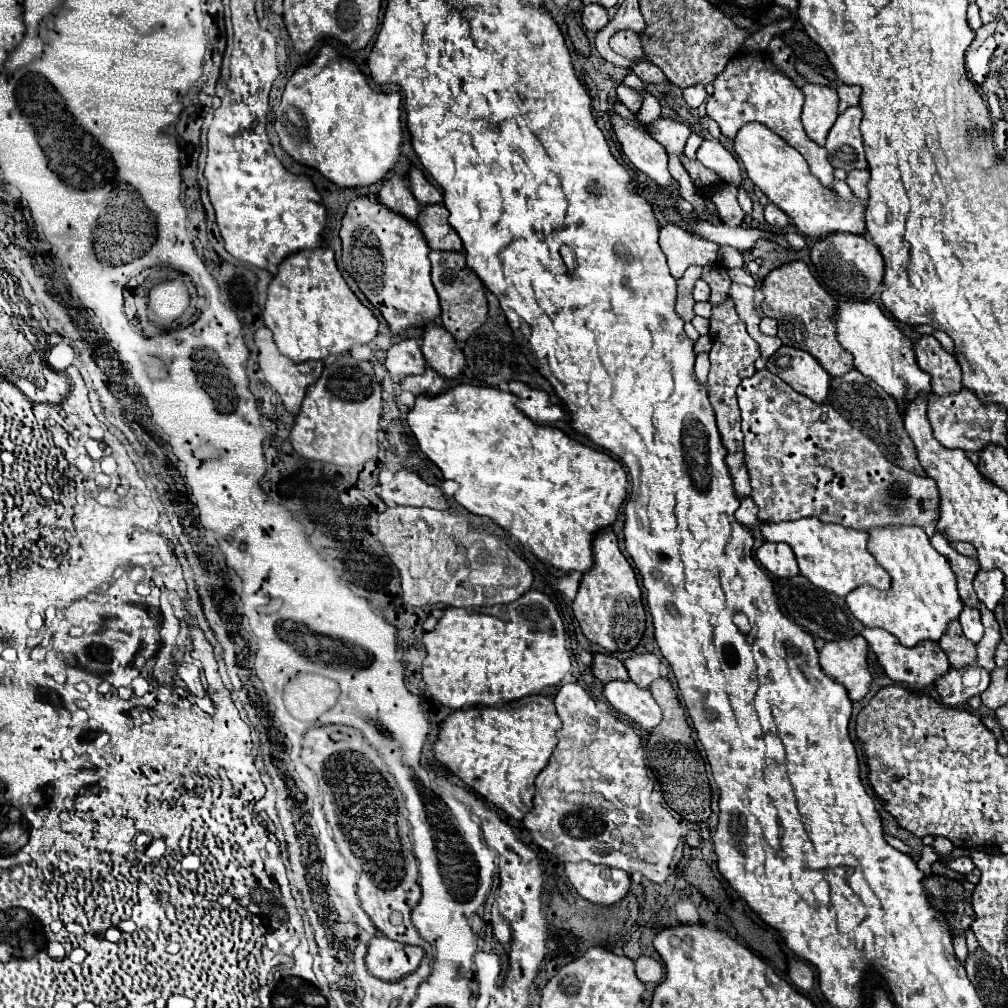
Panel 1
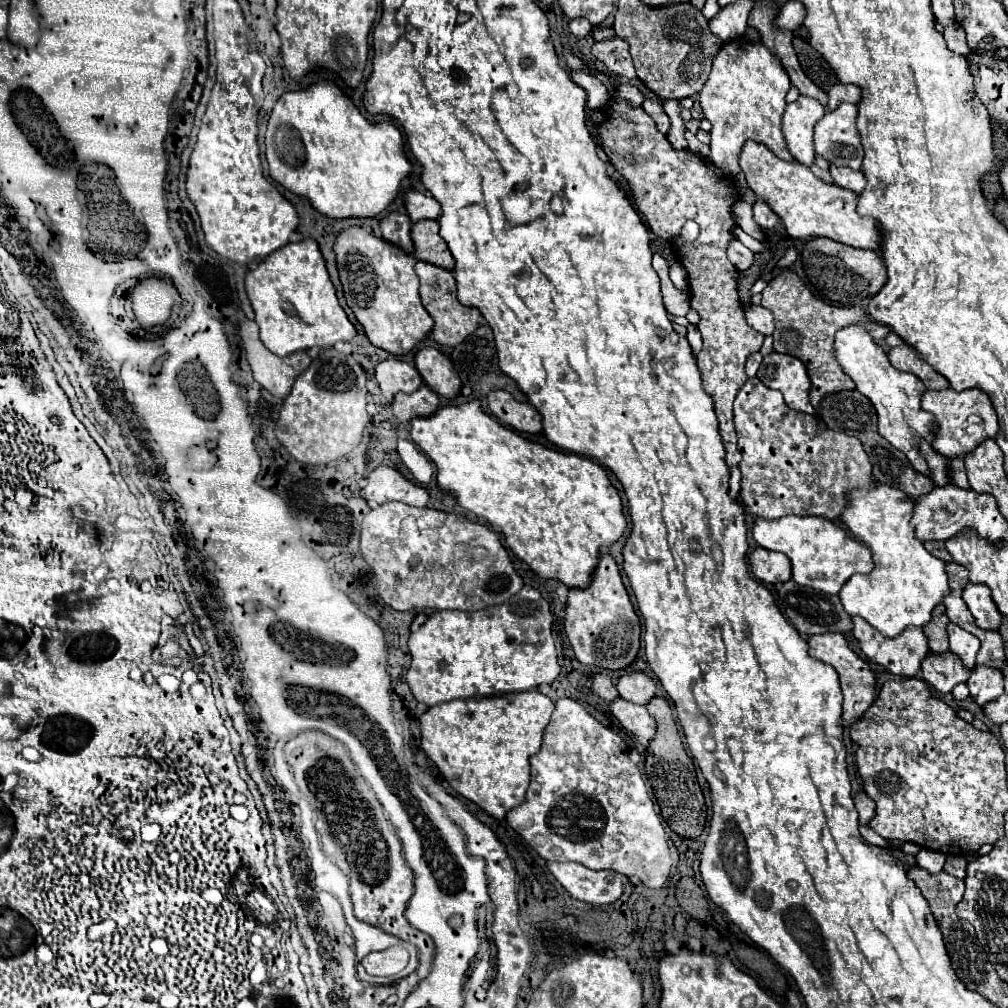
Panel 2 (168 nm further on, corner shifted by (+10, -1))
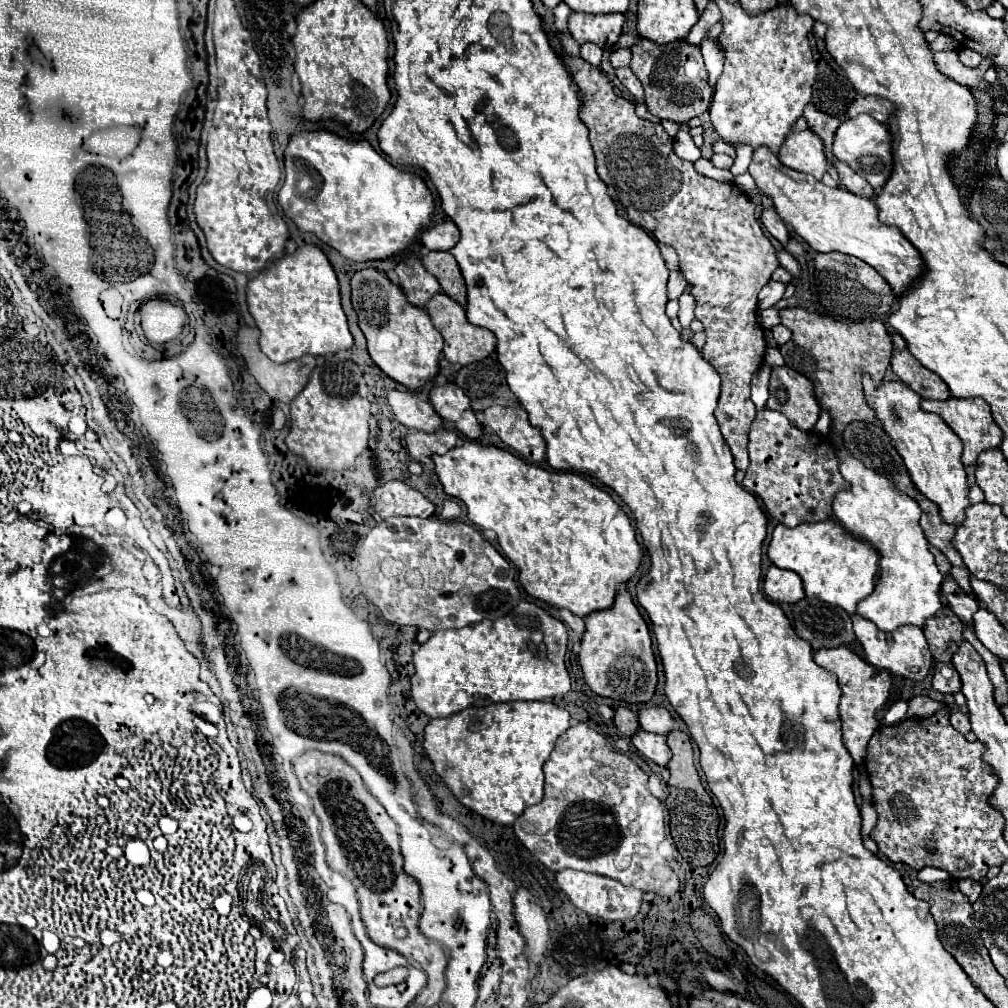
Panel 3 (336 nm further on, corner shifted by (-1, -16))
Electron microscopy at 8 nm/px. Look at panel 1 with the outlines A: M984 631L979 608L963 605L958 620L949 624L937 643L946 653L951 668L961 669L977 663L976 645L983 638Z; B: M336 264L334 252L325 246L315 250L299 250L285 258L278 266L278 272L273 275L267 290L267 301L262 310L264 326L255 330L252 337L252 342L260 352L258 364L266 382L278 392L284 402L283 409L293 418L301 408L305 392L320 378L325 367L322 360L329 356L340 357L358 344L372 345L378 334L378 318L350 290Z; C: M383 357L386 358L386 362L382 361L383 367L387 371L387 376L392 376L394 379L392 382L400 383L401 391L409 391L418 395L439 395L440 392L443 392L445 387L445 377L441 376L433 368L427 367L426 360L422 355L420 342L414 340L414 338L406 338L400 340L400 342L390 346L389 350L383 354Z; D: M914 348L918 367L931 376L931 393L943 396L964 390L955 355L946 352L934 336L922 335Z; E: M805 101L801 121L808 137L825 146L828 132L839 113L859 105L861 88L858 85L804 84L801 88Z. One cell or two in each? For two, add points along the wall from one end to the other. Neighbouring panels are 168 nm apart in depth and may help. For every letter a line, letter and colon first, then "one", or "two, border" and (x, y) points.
A: two, border (958, 620), (962, 633), (969, 640), (977, 644)
B: two, border (264, 326), (270, 330), (277, 349), (283, 355), (296, 362), (310, 359), (321, 361)
C: two, border (427, 367), (418, 374), (405, 376), (400, 382)
D: one
E: two, border (836, 85), (836, 95), (839, 98), (839, 112)

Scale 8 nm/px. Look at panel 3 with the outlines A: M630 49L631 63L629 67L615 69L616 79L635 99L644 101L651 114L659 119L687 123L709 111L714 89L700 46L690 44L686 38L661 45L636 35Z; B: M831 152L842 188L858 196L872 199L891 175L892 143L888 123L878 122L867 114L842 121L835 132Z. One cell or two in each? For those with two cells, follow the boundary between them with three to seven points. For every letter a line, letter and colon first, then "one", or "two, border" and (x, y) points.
A: two, border (629, 66), (642, 85), (644, 100)
B: two, border (835, 161), (844, 162), (876, 190)

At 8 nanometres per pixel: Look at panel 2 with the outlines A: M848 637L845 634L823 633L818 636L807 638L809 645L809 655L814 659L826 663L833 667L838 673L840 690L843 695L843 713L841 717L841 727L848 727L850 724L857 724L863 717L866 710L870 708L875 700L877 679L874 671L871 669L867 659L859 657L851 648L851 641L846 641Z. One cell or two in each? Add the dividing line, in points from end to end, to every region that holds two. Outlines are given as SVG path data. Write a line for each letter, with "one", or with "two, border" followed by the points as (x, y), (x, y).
A: one

